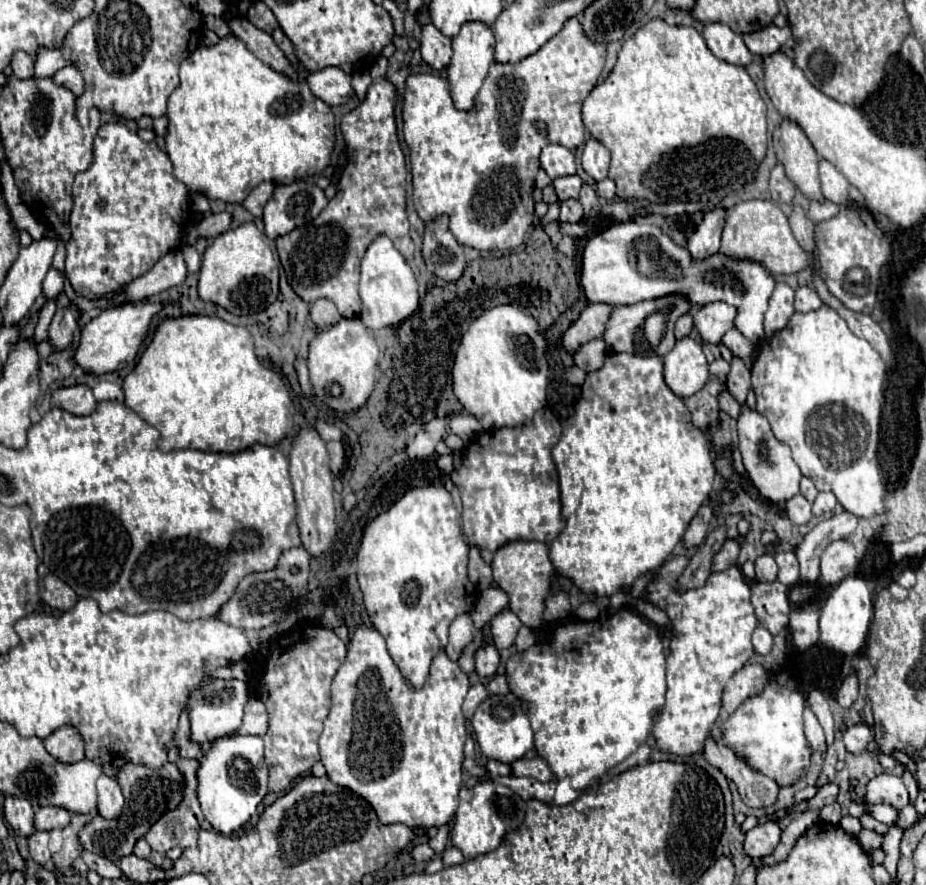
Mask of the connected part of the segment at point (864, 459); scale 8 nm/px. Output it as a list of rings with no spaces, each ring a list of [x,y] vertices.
[[[827,304],[815,312],[795,312],[783,330],[761,342],[751,380],[757,396],[757,412],[769,420],[775,438],[791,448],[801,474],[811,478],[817,490],[833,492],[837,502],[859,518],[875,518],[887,512],[887,490],[877,458],[887,366],[867,340],[857,338]]]

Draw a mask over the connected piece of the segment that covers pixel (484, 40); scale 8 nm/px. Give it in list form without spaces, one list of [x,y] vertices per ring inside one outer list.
[[[467,22],[461,32],[453,38],[453,56],[447,66],[447,80],[449,80],[449,90],[453,104],[457,110],[471,110],[475,96],[481,90],[481,84],[489,72],[489,66],[493,64],[493,30],[481,22]]]

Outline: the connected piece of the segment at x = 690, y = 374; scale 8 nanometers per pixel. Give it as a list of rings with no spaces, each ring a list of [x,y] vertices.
[[[691,338],[677,340],[675,348],[663,356],[663,366],[663,378],[679,398],[699,392],[709,378],[709,368],[701,344]]]

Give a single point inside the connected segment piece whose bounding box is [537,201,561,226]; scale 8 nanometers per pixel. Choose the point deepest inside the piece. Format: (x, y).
(553, 212)

